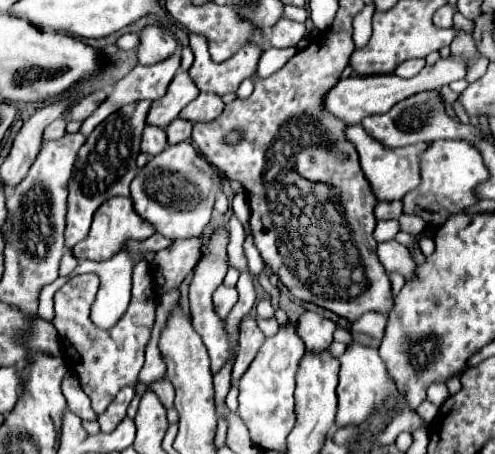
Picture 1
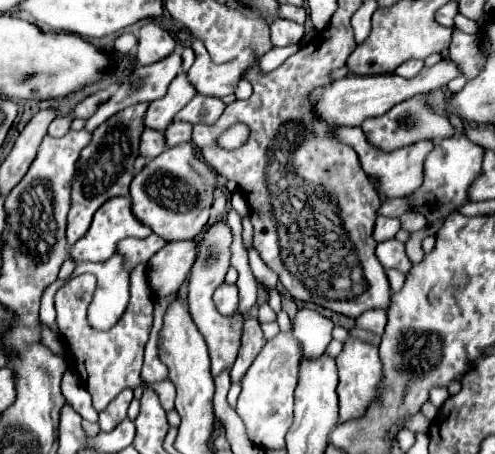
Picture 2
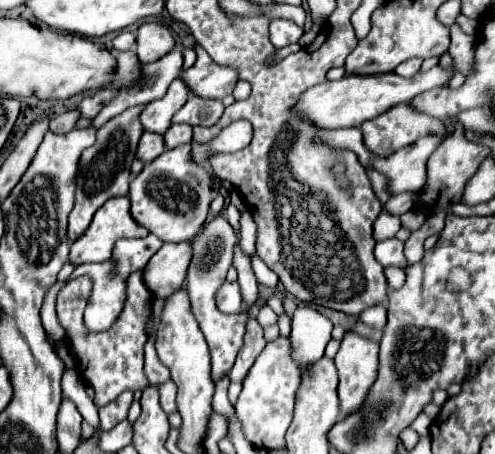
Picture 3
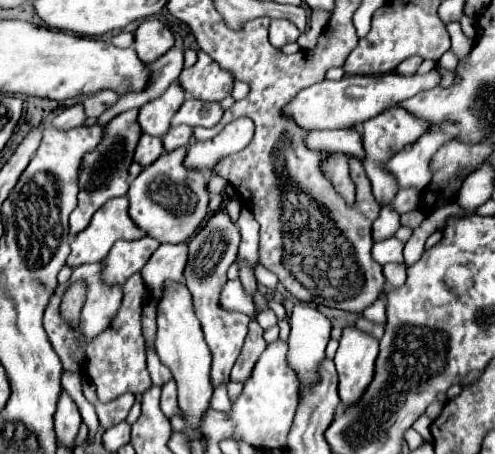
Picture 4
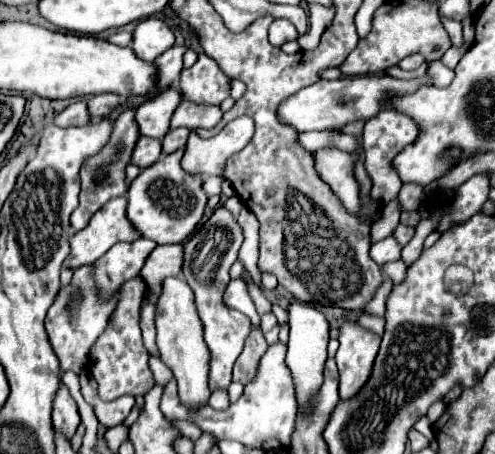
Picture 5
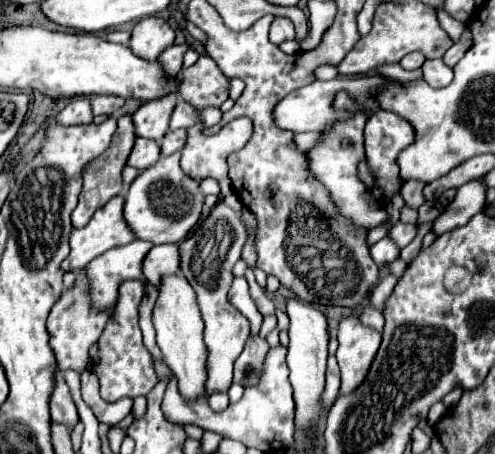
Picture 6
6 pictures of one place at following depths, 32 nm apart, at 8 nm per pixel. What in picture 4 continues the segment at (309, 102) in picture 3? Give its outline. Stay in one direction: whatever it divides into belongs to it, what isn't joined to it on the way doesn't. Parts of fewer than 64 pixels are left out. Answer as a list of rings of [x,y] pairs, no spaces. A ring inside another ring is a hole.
[[[434,68],[428,74],[400,76],[400,74],[378,74],[378,76],[344,76],[342,80],[322,80],[312,88],[304,88],[286,108],[284,112],[292,116],[298,124],[308,130],[324,130],[324,128],[350,128],[360,126],[364,120],[370,120],[384,112],[390,106],[396,106],[422,90],[438,86],[442,74]]]

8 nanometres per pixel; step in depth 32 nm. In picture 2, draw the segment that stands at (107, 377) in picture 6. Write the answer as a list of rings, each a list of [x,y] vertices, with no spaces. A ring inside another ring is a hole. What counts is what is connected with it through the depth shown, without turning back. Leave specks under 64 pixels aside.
[[[138,264],[134,268],[130,304],[116,326],[106,332],[92,328],[86,320],[86,312],[96,290],[96,276],[82,274],[70,278],[56,292],[56,326],[60,330],[66,354],[70,356],[70,368],[80,376],[86,392],[92,396],[92,406],[96,412],[102,412],[124,388],[136,388],[142,384],[140,370],[144,362],[144,346],[148,342],[154,318],[154,292],[144,272],[146,264]]]

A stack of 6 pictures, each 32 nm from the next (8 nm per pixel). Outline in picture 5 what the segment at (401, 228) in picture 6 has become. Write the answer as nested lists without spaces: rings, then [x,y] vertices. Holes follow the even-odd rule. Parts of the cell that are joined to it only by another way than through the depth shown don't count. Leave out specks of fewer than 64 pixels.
[[[400,224],[400,226],[394,230],[392,236],[394,236],[402,246],[406,246],[408,240],[414,236],[414,228],[412,228],[412,226],[404,226],[404,224]]]

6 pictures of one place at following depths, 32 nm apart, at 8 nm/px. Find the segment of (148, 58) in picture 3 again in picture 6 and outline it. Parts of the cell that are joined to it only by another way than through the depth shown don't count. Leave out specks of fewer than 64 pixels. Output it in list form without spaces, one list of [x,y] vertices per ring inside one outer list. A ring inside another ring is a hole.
[[[144,18],[140,20],[130,38],[130,48],[136,56],[152,62],[168,46],[174,44],[174,30],[162,18]]]

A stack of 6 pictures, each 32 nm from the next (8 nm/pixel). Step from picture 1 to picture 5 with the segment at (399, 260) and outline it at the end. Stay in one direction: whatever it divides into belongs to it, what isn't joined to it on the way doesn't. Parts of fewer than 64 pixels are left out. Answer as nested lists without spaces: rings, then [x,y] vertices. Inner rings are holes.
[[[390,236],[390,238],[384,238],[384,240],[376,242],[376,244],[372,244],[372,248],[370,248],[370,256],[374,258],[376,264],[396,262],[396,260],[402,258],[400,252],[402,252],[402,246],[400,246],[398,240],[392,238],[392,236]]]

